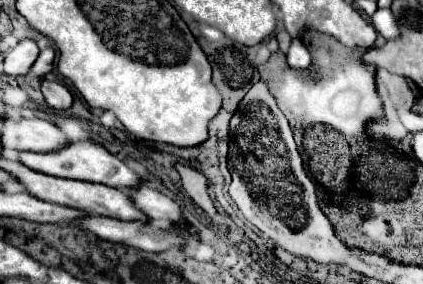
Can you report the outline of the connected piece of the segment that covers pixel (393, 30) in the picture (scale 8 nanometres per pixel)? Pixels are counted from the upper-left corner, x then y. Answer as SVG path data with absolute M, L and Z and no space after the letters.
M378 8L375 15L371 17L371 23L377 33L381 33L385 39L399 37L399 25L397 25L397 19L393 17L390 8Z

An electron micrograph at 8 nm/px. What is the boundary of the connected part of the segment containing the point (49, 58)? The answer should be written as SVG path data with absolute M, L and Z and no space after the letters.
M45 47L45 49L39 53L37 61L33 63L31 73L33 73L33 75L39 75L39 77L47 75L47 73L53 69L53 59L55 59L55 51L53 51L51 47Z

